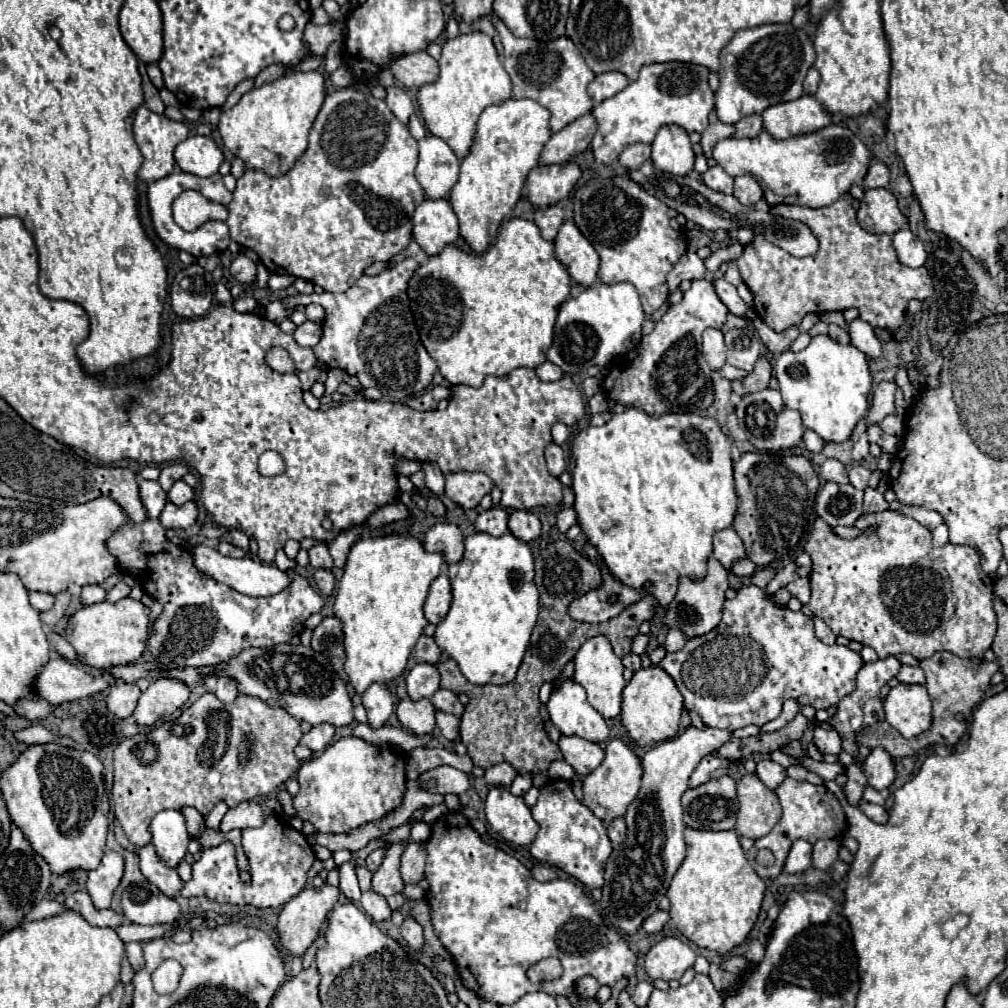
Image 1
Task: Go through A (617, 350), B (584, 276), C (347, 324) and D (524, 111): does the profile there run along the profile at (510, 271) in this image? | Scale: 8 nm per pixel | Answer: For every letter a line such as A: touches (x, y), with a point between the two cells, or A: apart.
A: touches (553, 328)
B: touches (561, 262)
C: touches (415, 322)
D: touches (494, 239)

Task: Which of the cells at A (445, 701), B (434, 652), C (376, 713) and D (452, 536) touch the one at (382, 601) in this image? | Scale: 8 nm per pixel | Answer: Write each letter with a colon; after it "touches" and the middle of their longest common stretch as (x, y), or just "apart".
A: apart
B: touches (414, 646)
C: touches (371, 684)
D: touches (434, 552)

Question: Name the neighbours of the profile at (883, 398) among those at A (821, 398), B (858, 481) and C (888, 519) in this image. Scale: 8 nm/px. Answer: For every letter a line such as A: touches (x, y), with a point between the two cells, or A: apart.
A: touches (868, 405)
B: apart
C: apart

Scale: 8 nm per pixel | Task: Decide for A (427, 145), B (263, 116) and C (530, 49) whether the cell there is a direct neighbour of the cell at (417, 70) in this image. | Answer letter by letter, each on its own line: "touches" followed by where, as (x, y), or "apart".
A: apart
B: apart
C: apart

